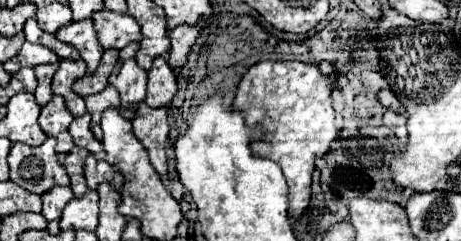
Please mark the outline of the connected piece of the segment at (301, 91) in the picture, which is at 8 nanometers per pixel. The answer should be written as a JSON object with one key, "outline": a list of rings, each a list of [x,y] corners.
{"outline":[[[260,61],[242,77],[234,97],[234,109],[244,111],[248,127],[254,127],[258,121],[262,123],[266,133],[264,143],[254,143],[252,151],[254,155],[268,157],[282,167],[288,181],[288,213],[292,217],[300,217],[310,203],[314,159],[328,153],[332,141],[340,137],[330,83],[332,79],[328,79],[316,63]]]}

